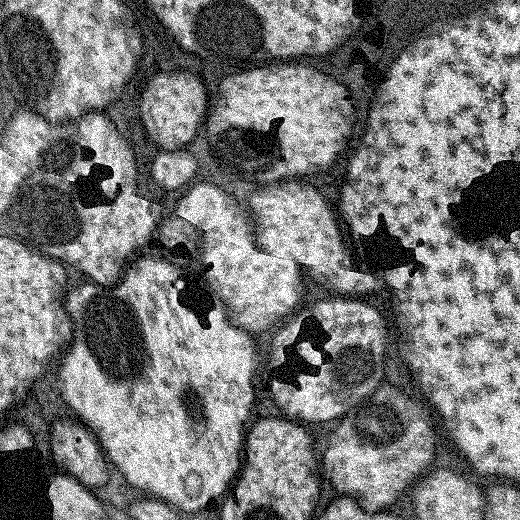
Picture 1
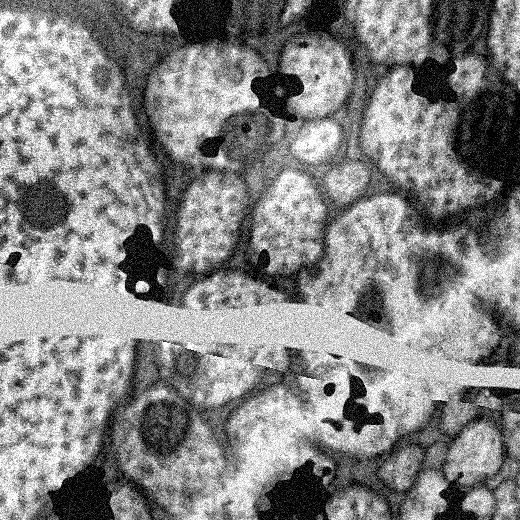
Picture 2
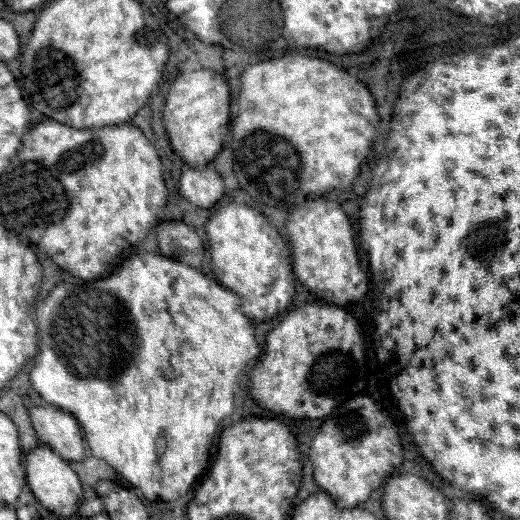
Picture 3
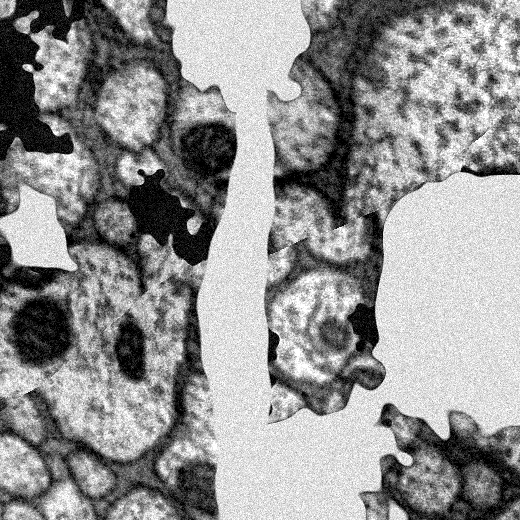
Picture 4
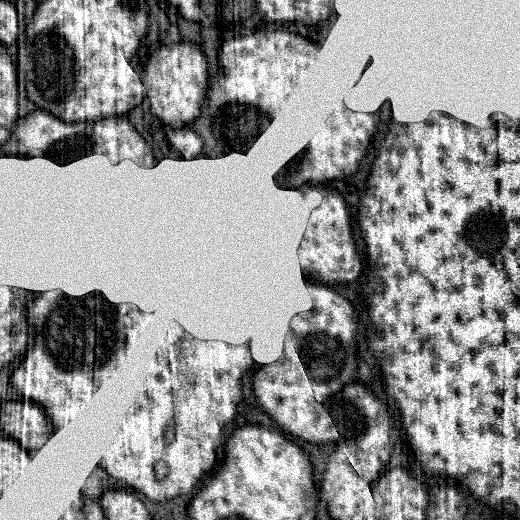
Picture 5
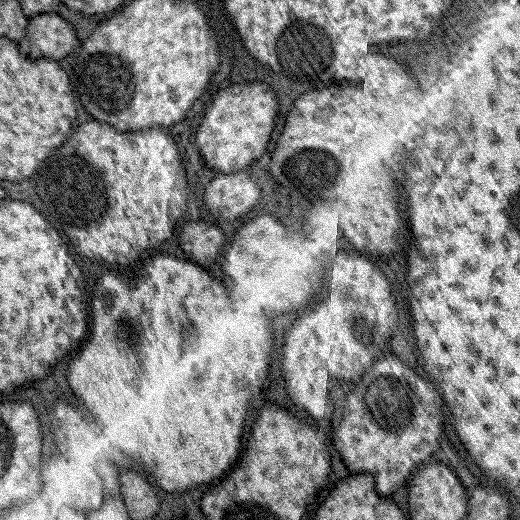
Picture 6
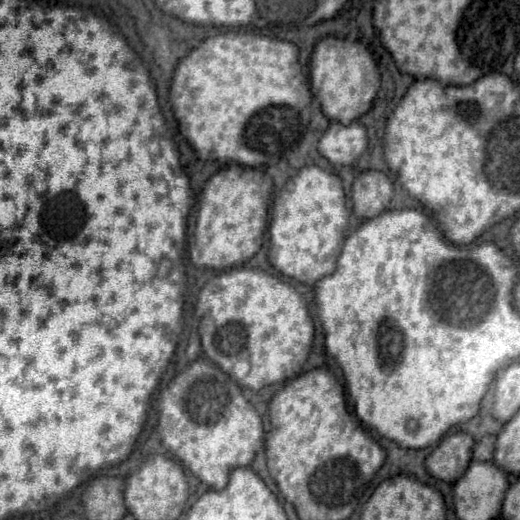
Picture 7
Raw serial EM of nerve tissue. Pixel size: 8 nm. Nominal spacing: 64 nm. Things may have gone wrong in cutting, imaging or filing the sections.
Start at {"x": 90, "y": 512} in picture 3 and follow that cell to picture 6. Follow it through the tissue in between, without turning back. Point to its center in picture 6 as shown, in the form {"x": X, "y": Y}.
{"x": 109, "y": 473}

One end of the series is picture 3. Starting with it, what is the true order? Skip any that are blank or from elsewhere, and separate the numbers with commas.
3, 5, 1, 7, 4, 2, 6

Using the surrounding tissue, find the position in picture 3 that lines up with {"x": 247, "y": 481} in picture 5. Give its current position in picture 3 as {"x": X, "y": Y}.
{"x": 236, "y": 473}

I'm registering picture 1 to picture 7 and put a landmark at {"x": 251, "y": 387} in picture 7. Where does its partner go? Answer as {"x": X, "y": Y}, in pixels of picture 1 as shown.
{"x": 332, "y": 416}

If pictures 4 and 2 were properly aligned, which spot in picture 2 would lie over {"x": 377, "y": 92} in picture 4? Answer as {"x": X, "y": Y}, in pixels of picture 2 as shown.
{"x": 104, "y": 93}

